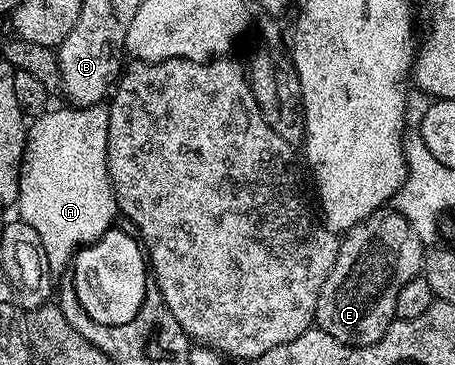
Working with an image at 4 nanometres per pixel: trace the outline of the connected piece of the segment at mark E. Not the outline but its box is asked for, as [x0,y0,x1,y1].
[314,209,425,347]

